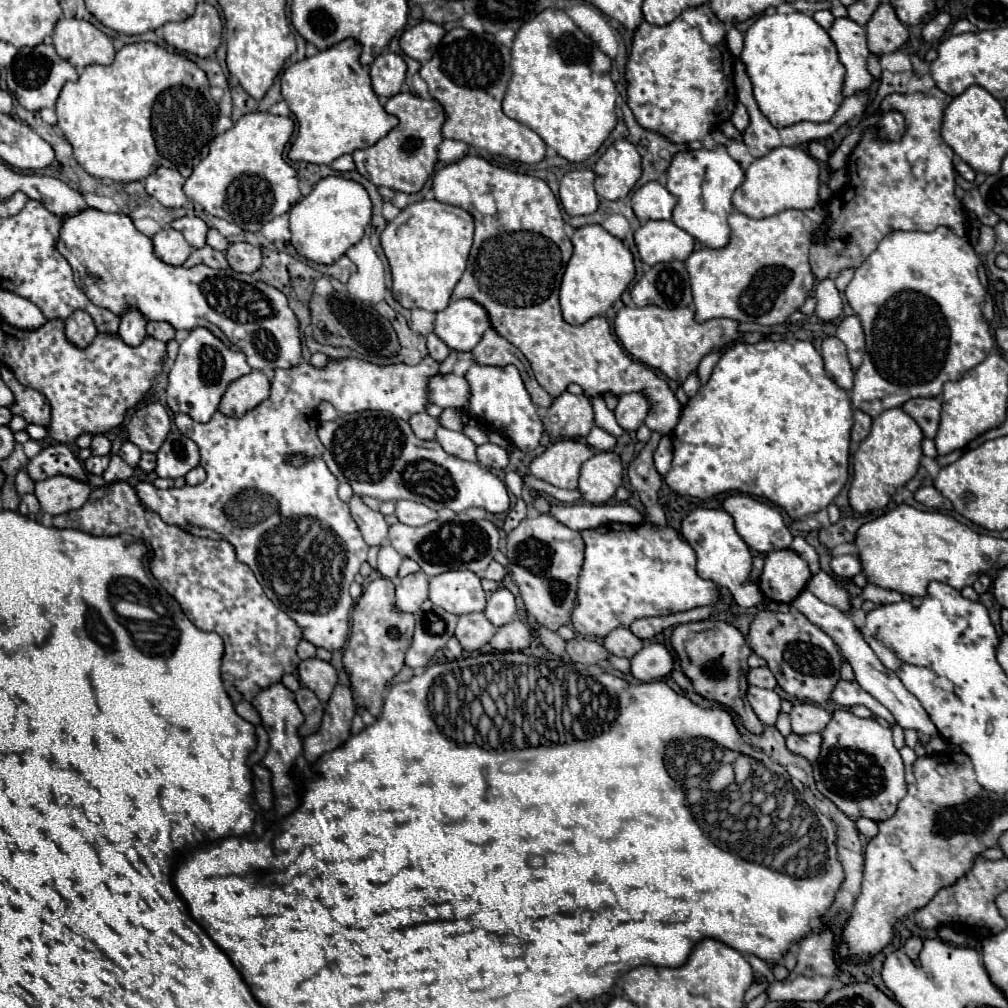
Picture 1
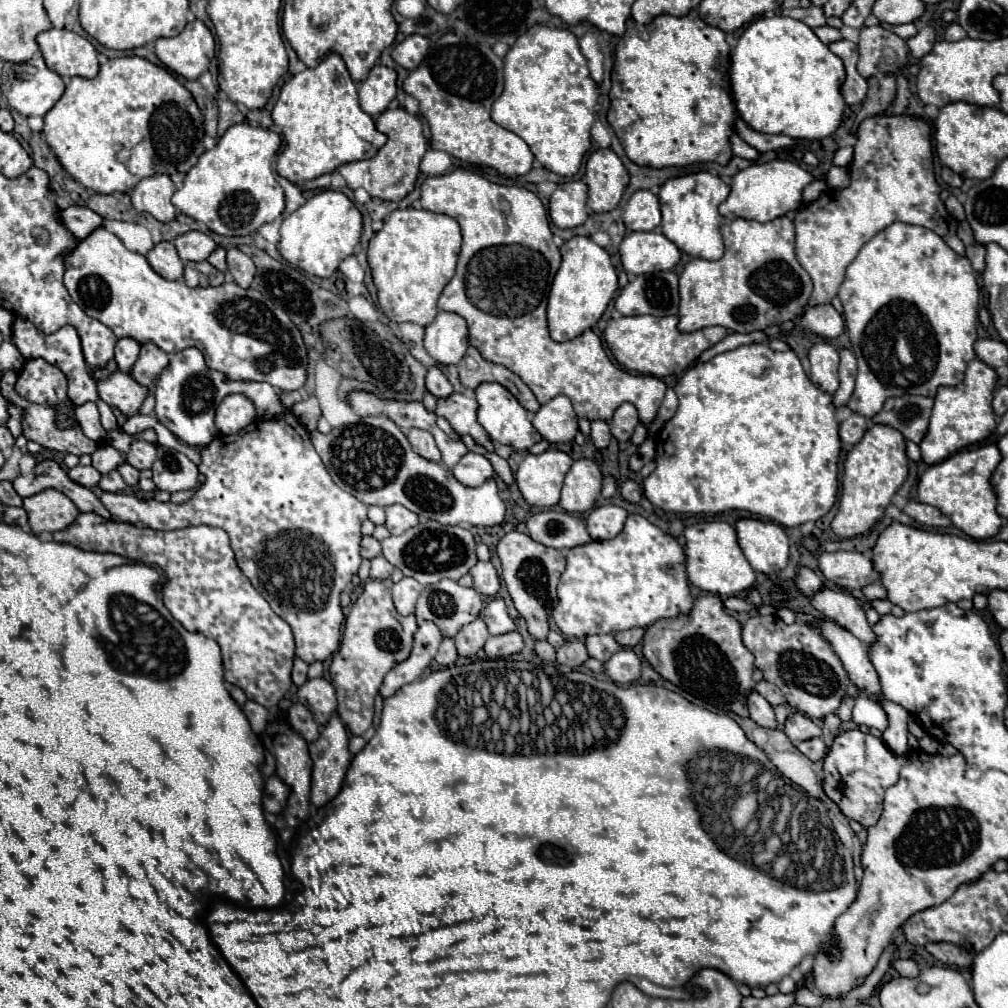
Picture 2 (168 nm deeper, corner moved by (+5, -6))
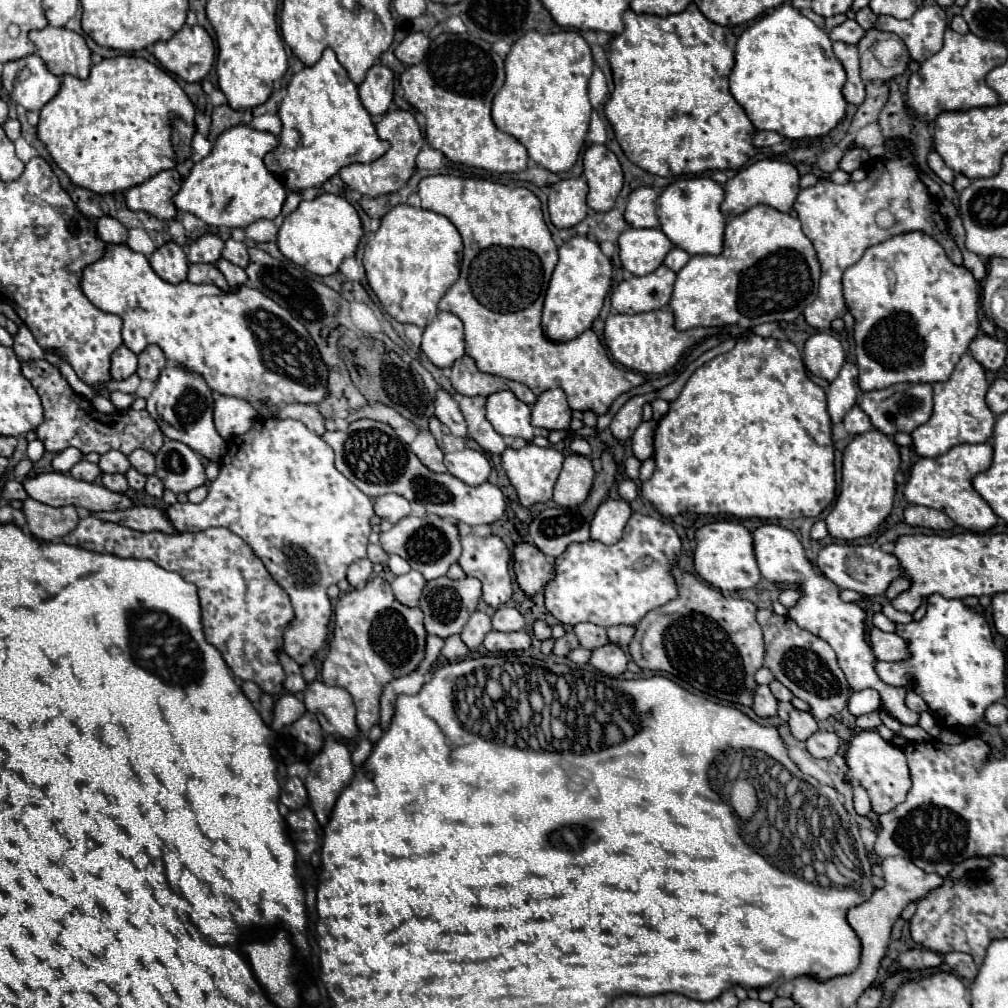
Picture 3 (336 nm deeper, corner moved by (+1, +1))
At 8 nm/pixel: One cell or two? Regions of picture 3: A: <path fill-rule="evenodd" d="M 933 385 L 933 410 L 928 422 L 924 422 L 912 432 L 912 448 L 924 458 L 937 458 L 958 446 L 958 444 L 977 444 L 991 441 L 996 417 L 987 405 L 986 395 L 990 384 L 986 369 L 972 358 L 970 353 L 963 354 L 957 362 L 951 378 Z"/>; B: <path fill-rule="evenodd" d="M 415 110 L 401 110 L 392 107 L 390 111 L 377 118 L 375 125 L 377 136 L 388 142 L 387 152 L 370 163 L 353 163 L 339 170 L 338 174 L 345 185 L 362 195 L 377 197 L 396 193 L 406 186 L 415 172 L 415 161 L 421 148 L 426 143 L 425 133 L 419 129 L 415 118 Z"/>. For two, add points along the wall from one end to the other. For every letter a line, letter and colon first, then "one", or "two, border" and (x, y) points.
A: one
B: one

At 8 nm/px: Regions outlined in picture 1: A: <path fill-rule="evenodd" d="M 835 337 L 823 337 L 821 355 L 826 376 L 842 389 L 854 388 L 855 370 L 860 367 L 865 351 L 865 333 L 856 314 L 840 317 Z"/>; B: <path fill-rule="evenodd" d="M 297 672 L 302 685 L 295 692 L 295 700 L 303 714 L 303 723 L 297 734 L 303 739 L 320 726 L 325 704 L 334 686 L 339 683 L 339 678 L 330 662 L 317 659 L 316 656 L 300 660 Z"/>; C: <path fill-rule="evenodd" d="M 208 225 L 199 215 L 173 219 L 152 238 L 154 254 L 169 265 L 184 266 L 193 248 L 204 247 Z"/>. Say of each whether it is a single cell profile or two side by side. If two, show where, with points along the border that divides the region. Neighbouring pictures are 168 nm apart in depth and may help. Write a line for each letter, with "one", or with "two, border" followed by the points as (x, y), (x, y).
A: two, border (835, 335), (845, 347), (849, 363), (855, 369)
B: two, border (302, 685), (307, 686), (324, 704)
C: two, border (169, 226), (175, 228), (193, 247)

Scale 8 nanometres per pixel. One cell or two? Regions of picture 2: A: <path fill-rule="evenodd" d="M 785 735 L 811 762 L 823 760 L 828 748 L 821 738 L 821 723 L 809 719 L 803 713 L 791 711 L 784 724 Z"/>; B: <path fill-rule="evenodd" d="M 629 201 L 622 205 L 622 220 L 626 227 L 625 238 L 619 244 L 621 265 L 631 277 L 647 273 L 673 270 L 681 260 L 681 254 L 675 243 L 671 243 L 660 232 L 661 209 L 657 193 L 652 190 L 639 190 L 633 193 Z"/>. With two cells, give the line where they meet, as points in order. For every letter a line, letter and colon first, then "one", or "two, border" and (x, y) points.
A: two, border (820, 738), (814, 736), (807, 740), (796, 740), (793, 742)
B: two, border (658, 229), (642, 230), (627, 232)

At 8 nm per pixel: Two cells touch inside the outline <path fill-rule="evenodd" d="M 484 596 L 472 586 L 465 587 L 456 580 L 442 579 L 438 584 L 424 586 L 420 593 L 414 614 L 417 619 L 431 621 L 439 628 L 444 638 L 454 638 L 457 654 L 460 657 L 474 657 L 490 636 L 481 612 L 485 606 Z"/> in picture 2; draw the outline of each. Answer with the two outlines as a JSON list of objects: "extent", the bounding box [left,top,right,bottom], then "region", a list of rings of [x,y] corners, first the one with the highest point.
[{"extent":[414,579,485,638],"region":[[[442,579],[438,584],[424,586],[417,599],[414,614],[417,619],[431,621],[444,638],[454,638],[461,628],[480,617],[485,601],[484,596],[472,586],[465,587],[456,580]]]},{"extent":[454,616,490,657],"region":[[[482,616],[465,625],[454,637],[457,654],[460,657],[474,657],[490,636]]]}]

